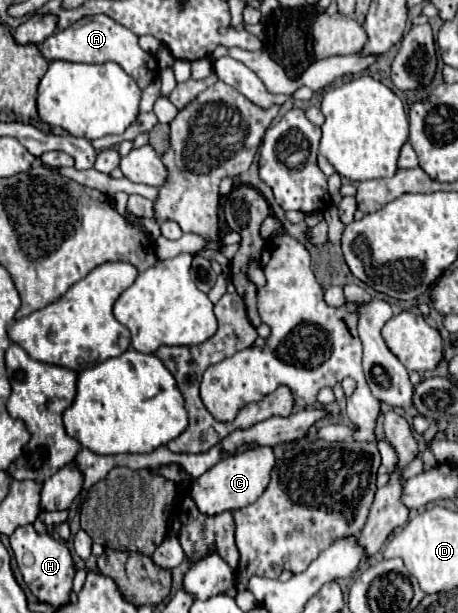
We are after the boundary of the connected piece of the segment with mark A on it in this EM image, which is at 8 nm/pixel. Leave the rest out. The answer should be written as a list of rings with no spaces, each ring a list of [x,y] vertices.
[[[88,16],[78,20],[66,30],[54,32],[50,38],[46,38],[40,46],[42,56],[52,62],[52,60],[68,60],[68,62],[116,62],[120,64],[126,74],[130,74],[140,88],[146,88],[156,76],[158,76],[158,60],[154,60],[152,54],[144,52],[138,46],[138,36],[132,34],[128,28],[120,26],[108,16]]]

